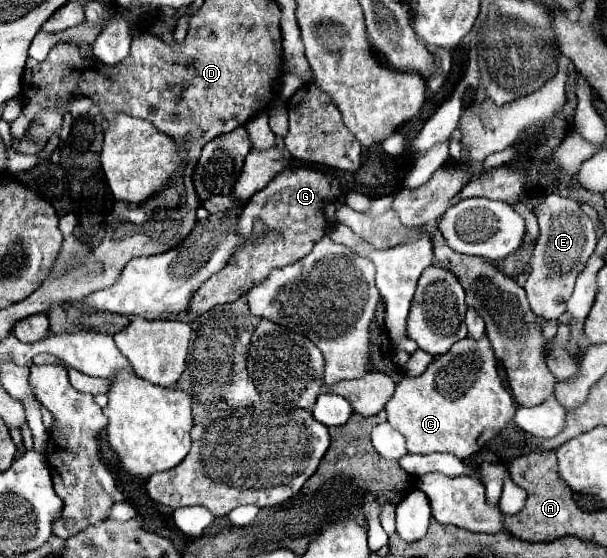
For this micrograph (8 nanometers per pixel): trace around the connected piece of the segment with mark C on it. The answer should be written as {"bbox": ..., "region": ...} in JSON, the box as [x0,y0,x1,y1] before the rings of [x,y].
{"bbox":[386,336,516,458],"region":[[[484,336],[480,342],[472,342],[472,338],[464,338],[456,342],[446,354],[436,358],[424,374],[410,378],[404,376],[402,382],[396,386],[394,396],[386,404],[388,422],[406,438],[406,448],[410,454],[432,454],[432,452],[450,452],[458,458],[468,458],[476,454],[486,442],[496,438],[502,428],[512,420],[516,412],[514,398],[502,386],[498,376],[498,366],[494,358],[494,350]]]}

